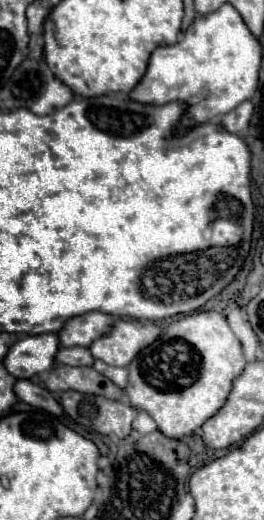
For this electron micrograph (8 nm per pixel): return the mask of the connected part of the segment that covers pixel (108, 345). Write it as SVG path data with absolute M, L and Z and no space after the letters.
M116 320L108 336L98 338L90 352L94 358L104 360L110 366L128 366L134 356L150 346L158 336L162 334L162 328L154 322L142 322L142 320Z

